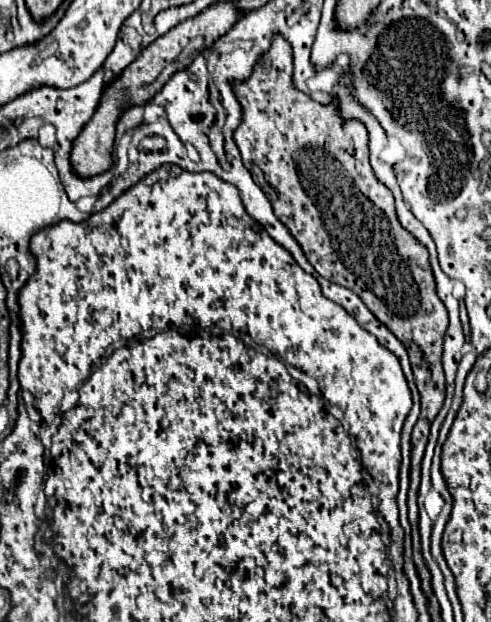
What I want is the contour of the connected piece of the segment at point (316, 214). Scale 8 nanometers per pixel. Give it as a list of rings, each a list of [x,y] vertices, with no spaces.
[[[274,35],[270,51],[254,65],[254,73],[246,83],[234,83],[234,93],[244,111],[240,127],[234,131],[234,141],[242,153],[244,165],[250,165],[252,173],[262,173],[260,179],[272,189],[270,201],[276,217],[292,233],[302,247],[306,259],[324,279],[338,283],[354,291],[366,307],[384,323],[406,347],[416,377],[416,387],[422,397],[420,419],[412,431],[412,467],[410,481],[420,481],[420,465],[428,441],[430,425],[444,403],[444,371],[442,371],[442,343],[448,329],[448,311],[436,295],[434,275],[428,263],[428,251],[406,235],[396,219],[392,193],[374,177],[368,163],[368,131],[358,121],[344,123],[336,113],[336,101],[330,105],[318,105],[310,97],[282,95],[278,79],[292,79],[292,55],[290,43],[280,35]]]

